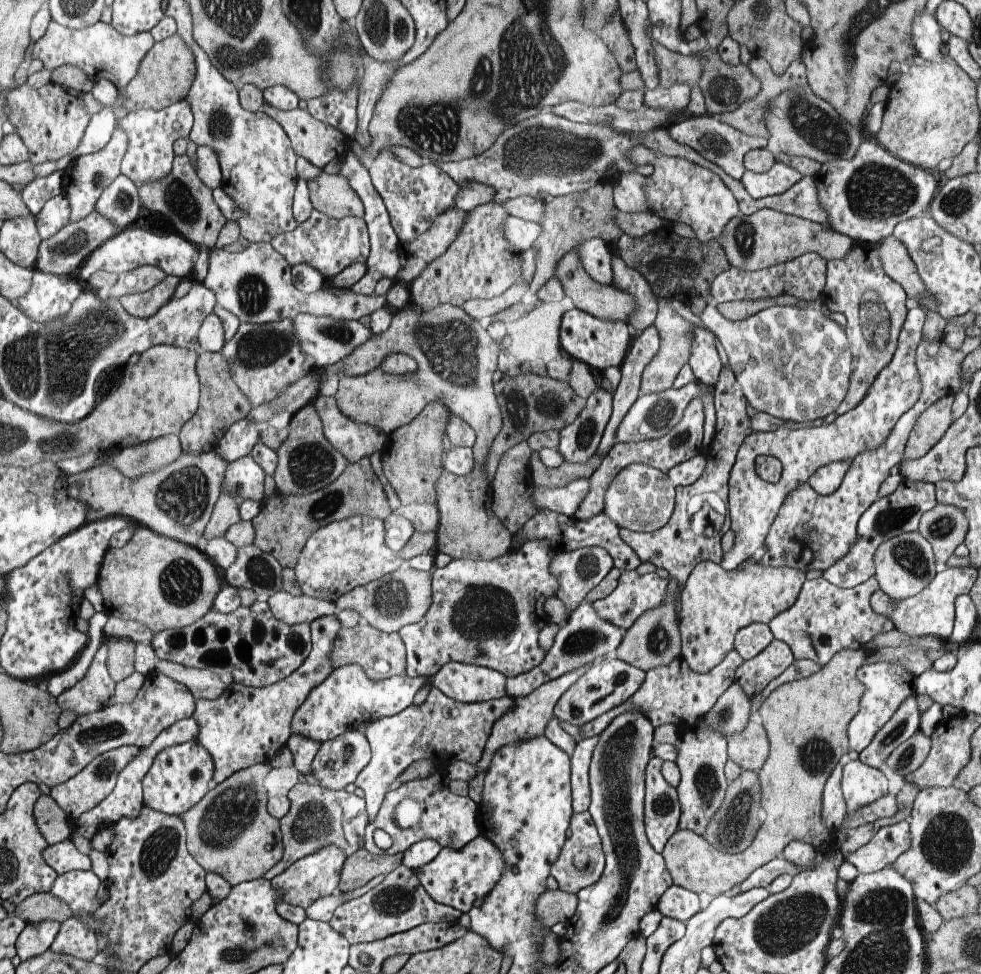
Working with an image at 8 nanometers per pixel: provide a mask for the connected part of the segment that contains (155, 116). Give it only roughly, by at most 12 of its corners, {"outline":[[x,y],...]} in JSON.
{"outline":[[185,99],[118,120],[129,136],[121,175],[143,184],[168,177],[172,144],[188,136]]}

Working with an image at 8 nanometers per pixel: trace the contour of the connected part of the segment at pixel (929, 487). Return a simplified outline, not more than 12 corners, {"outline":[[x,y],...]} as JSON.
{"outline":[[904,480],[857,522],[856,542],[822,577],[843,589],[875,575],[878,546],[918,531],[935,485]]}

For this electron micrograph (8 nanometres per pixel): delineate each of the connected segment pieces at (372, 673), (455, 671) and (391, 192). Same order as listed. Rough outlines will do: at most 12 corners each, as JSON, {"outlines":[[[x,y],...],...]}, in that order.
{"outlines":[[[342,627],[333,666],[359,664],[372,680],[407,674],[398,633]],[[450,661],[431,685],[457,701],[502,698],[507,677]],[[386,148],[369,173],[401,243],[456,210],[461,188],[432,161]]]}

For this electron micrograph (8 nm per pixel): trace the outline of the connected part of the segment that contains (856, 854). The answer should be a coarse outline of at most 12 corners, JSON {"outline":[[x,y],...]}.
{"outline":[[909,821],[880,827],[843,862],[859,873],[890,867],[911,845]]}

